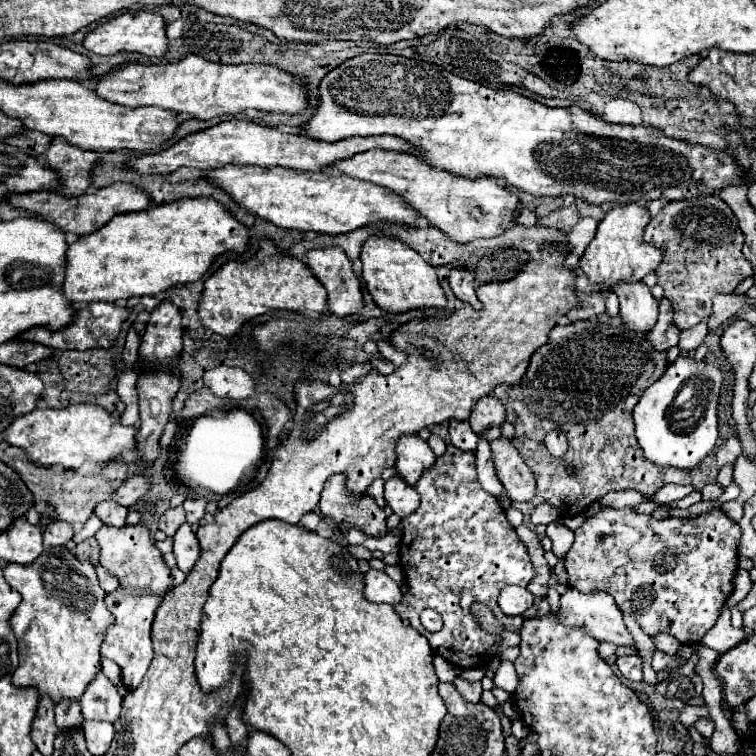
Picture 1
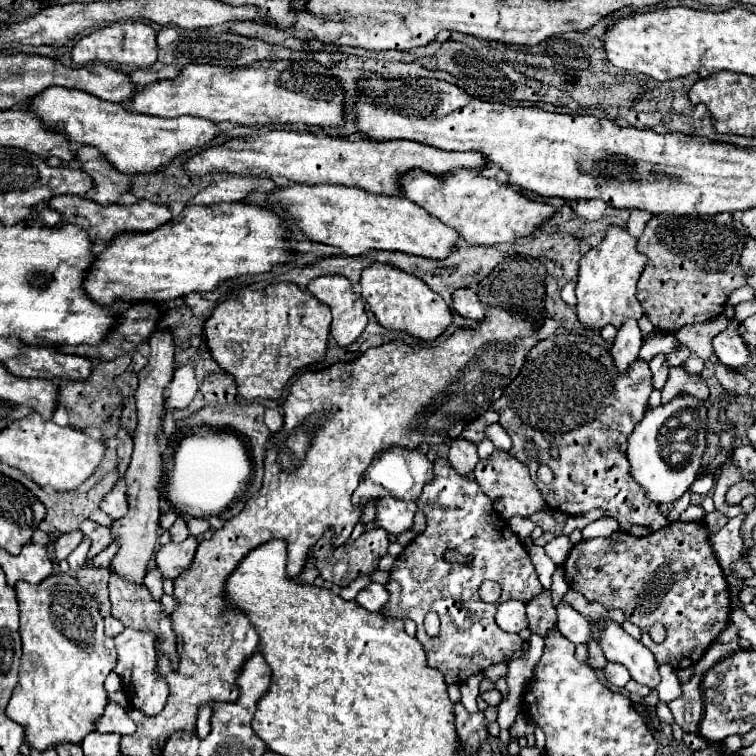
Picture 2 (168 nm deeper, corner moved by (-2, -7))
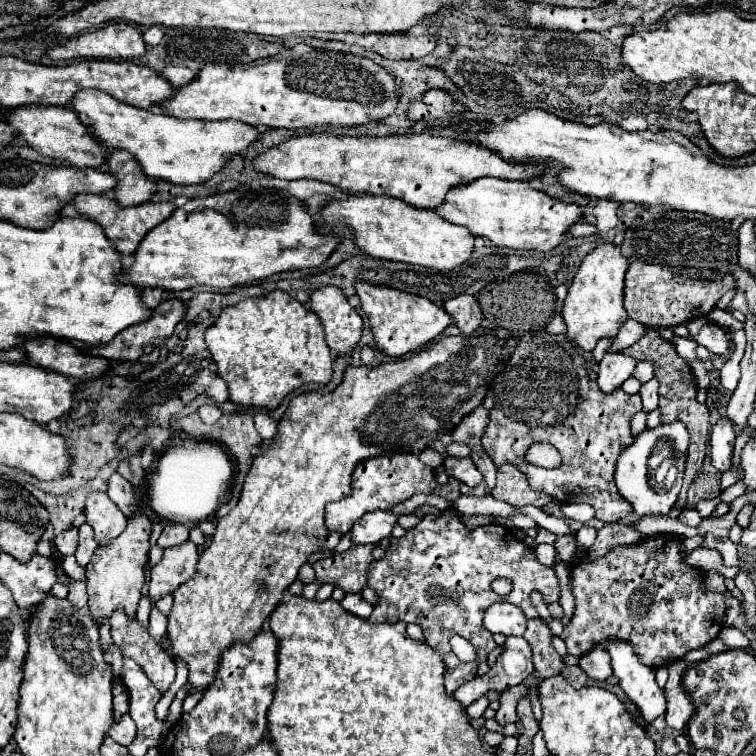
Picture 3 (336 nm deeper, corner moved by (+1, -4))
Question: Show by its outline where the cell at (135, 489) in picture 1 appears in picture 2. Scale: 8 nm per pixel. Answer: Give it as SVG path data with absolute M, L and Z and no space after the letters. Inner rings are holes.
M110 491L110 493L102 499L100 509L102 509L104 513L108 513L110 517L114 517L114 519L124 517L126 511L128 511L128 497L126 497L126 493Z

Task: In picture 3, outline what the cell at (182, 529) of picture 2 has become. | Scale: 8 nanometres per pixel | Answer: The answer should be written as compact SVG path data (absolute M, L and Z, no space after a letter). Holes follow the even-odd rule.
M165 524L157 544L165 550L165 548L171 548L171 546L179 546L187 538L189 538L189 528L187 526L183 526L183 524Z

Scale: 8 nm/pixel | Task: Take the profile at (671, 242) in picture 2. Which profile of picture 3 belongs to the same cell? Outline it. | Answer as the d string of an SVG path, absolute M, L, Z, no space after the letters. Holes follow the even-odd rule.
M647 208L625 230L621 254L629 260L625 310L647 328L671 328L705 316L727 290L735 288L731 266L737 264L737 232L713 216Z

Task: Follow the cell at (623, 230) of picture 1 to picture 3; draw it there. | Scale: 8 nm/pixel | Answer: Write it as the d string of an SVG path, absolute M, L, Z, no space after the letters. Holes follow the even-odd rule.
M599 244L591 254L583 258L579 272L569 286L569 294L561 312L567 326L567 338L581 350L593 352L601 338L617 336L619 328L625 324L627 312L623 308L623 280L627 266L627 258L621 256L619 246L615 244Z

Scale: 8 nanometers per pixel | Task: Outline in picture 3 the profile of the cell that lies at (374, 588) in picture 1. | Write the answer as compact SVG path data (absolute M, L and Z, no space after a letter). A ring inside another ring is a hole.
M345 594L345 598L339 602L349 614L353 616L359 616L359 618L369 618L373 606L361 596L361 594Z

